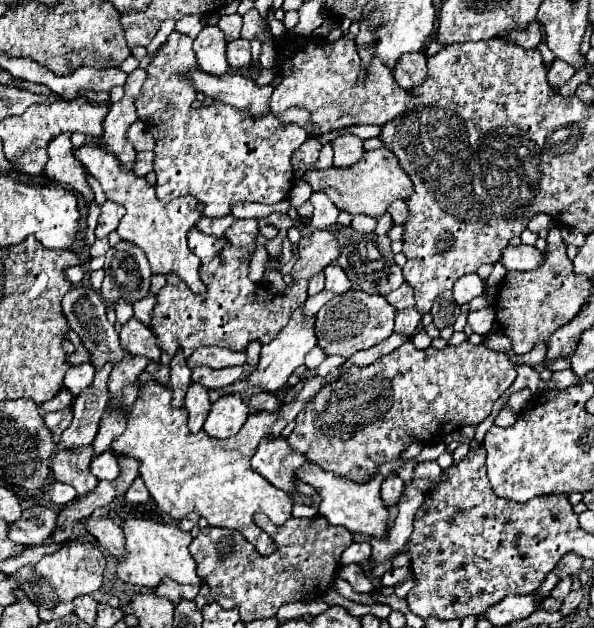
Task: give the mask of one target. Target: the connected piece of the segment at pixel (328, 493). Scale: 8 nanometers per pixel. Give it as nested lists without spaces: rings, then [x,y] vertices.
[[[306,461],[304,467],[298,471],[298,479],[316,487],[322,503],[320,503],[320,515],[324,515],[332,525],[344,525],[350,533],[360,533],[376,539],[388,537],[388,509],[384,507],[380,499],[380,485],[384,481],[382,475],[376,475],[368,483],[354,483],[346,477],[336,477],[328,471],[322,471],[314,463]]]

